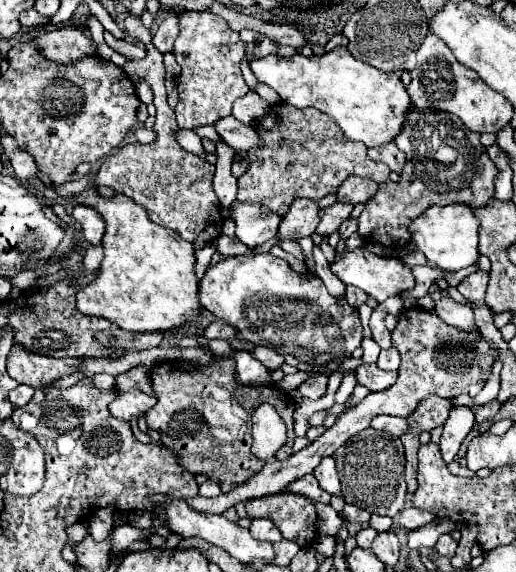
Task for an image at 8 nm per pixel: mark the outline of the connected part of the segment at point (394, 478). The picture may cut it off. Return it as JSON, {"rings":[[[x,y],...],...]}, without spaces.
{"rings":[[[364,429],[334,453],[336,469],[340,473],[342,495],[346,503],[360,505],[370,513],[396,517],[404,509],[406,481],[404,481],[404,447],[398,437],[386,437],[374,429]]]}

